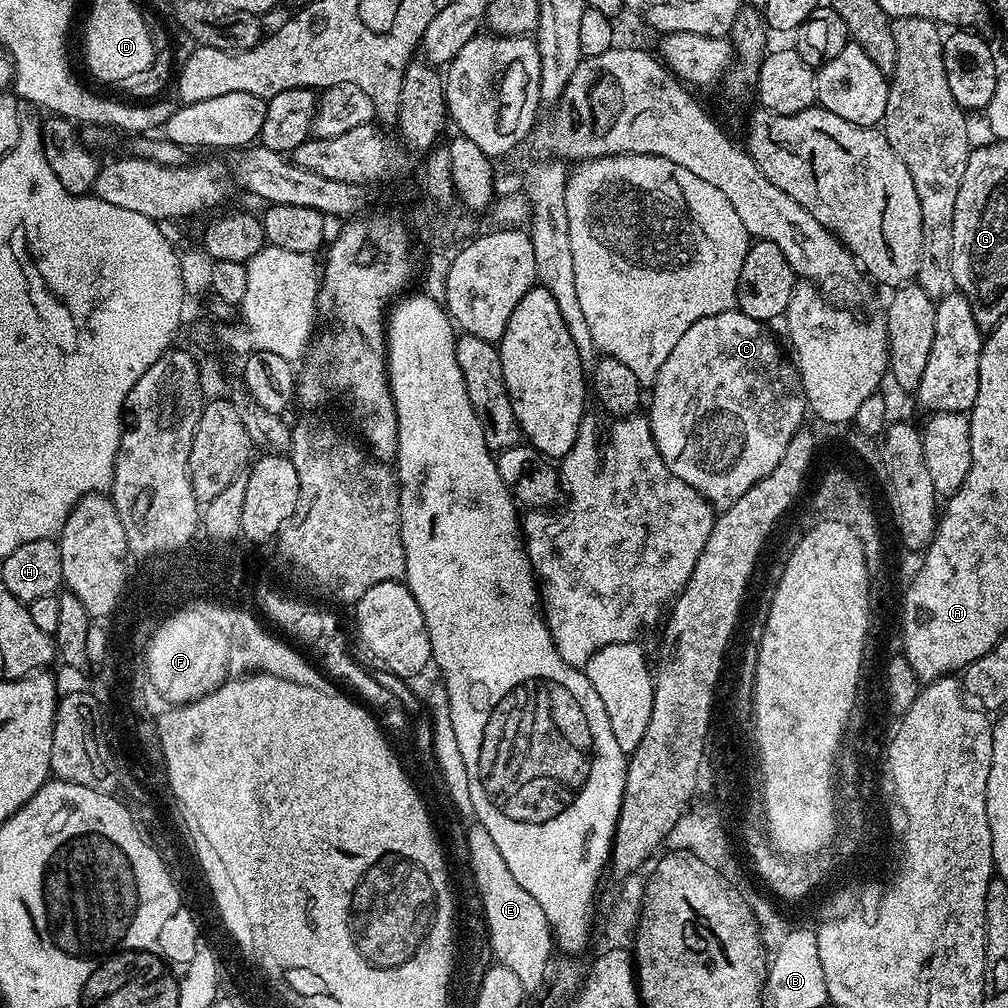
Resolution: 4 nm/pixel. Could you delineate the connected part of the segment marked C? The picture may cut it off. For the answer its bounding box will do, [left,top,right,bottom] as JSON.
[646,310,806,510]

